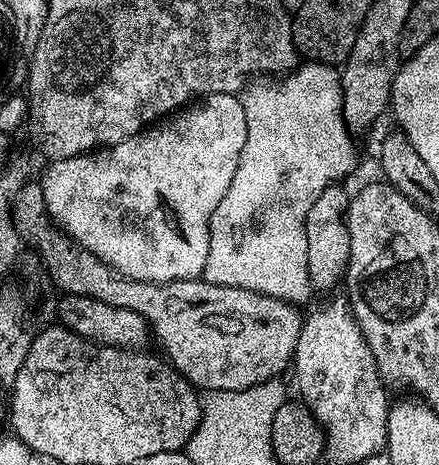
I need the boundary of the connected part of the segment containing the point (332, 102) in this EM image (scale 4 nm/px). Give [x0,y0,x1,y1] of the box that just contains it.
[203,62,357,306]

